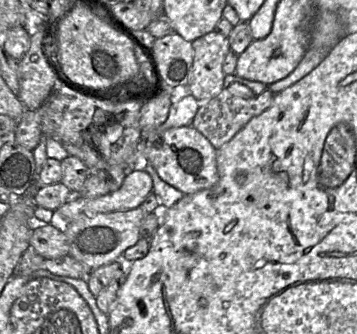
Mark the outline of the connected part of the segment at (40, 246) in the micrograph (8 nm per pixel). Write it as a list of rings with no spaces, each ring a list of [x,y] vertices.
[[[50,223],[32,230],[30,246],[45,259],[69,255],[65,232]]]

